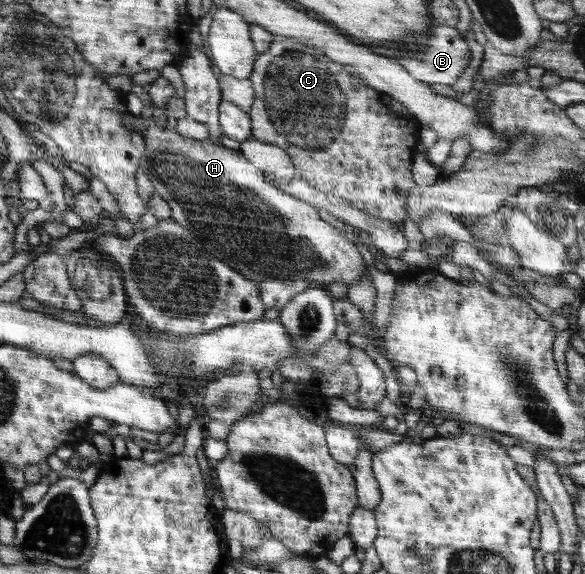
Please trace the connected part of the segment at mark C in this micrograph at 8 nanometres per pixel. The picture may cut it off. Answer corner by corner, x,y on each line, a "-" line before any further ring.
285,38
282,41
272,41
268,52
260,54
260,58
256,60
255,72
249,78
255,94
250,114
248,114
252,123
251,135
258,141
271,143
286,150
295,165
297,177
304,179
316,190
345,199
360,211
365,211
378,219
401,223
408,217
406,205
408,205
408,198
411,197
411,190
414,189
410,167
412,167
414,147
418,143
418,119
397,98
368,87
363,83
363,79
358,75
348,73
343,67
342,64
334,63
328,57
324,57
322,52
318,52
312,46
307,46
301,39

